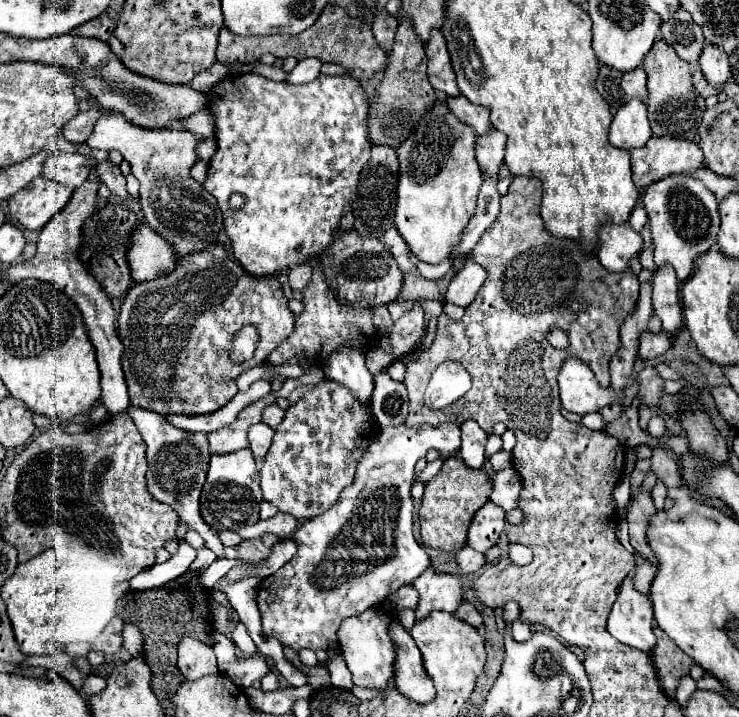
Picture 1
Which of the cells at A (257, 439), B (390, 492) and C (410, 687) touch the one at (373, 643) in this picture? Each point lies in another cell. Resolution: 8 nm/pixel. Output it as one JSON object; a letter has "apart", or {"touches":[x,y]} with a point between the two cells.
{"A":"apart","B":{"touches":[351,616]},"C":{"touches":[394,648]}}

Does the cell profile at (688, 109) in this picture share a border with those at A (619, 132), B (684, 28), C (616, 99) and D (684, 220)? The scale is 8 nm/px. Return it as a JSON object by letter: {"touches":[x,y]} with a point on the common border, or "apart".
{"A":{"touches":[648,118]},"B":{"touches":[676,52]},"C":{"touches":[646,82]},"D":"apart"}

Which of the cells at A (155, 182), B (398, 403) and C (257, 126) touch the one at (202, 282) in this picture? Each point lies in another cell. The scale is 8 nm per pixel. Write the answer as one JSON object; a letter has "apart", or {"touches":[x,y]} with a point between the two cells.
{"A":{"touches":[198,251]},"B":"apart","C":{"touches":[250,272]}}

